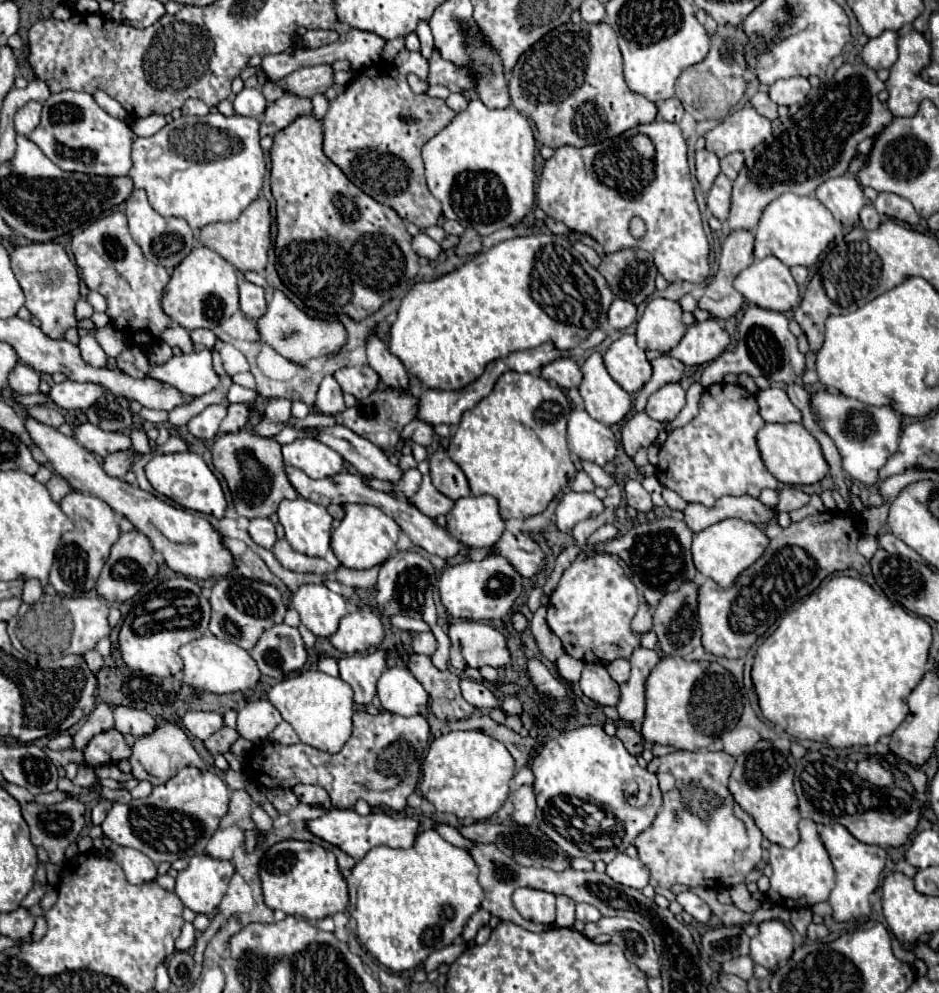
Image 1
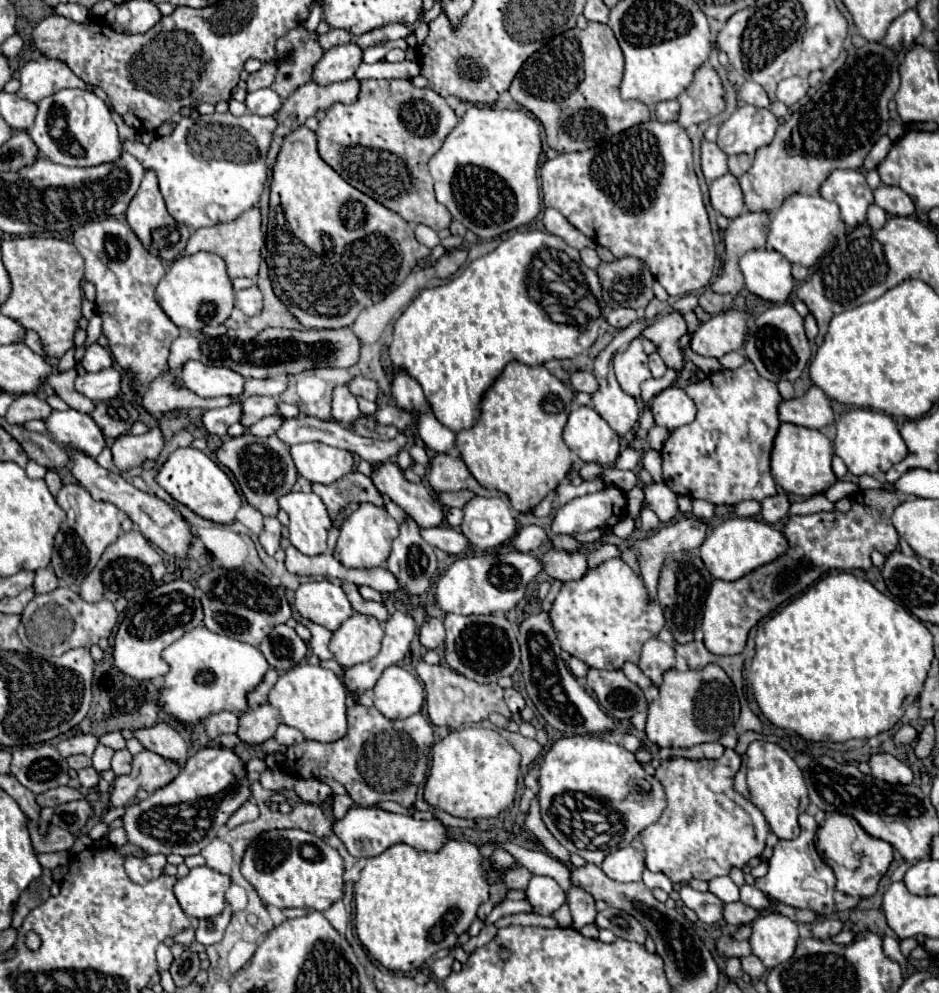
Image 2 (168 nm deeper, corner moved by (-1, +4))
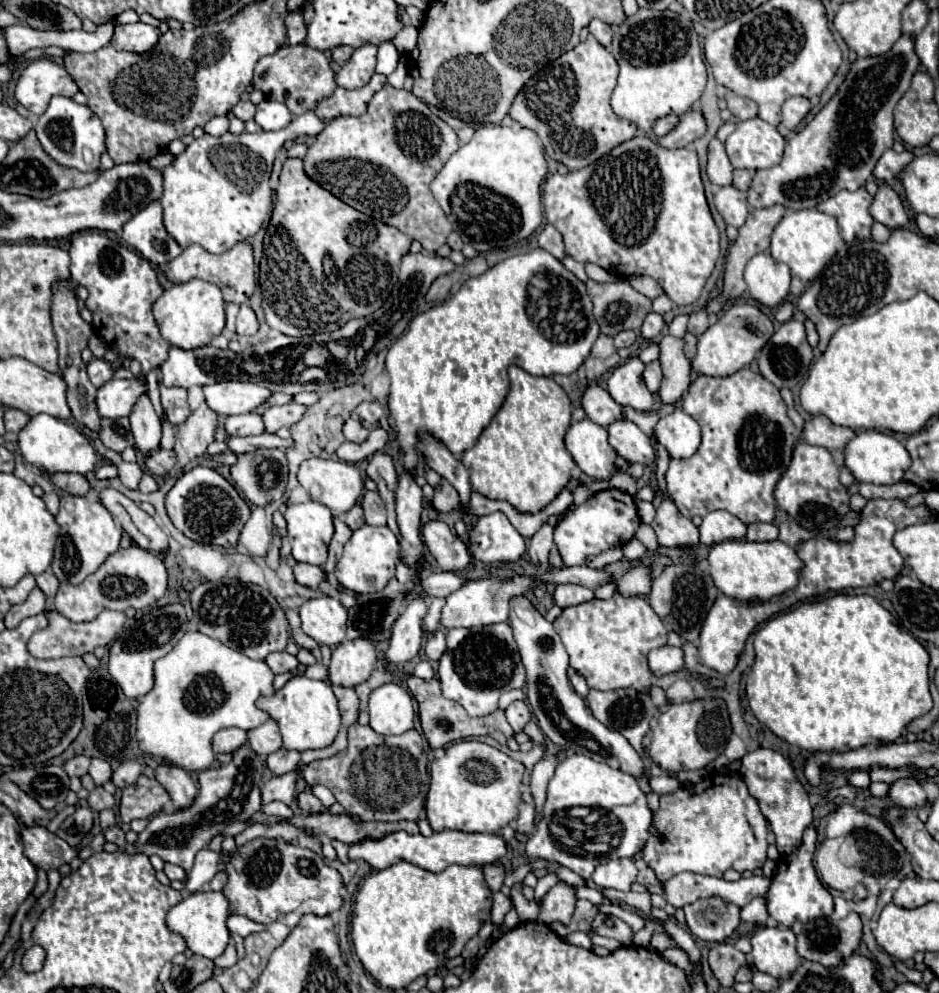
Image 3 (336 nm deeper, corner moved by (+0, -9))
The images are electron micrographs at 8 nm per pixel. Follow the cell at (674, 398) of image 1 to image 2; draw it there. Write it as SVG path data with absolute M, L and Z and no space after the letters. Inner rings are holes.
M668 387L662 393L658 393L650 401L656 425L672 431L680 425L688 425L696 417L696 405L694 401L684 393L680 387Z

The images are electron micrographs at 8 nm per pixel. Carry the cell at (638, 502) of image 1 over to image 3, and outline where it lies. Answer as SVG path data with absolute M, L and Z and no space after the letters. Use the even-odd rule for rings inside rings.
M669 498L657 506L657 516L651 522L651 528L655 530L661 546L693 546L699 542L699 530L675 508Z

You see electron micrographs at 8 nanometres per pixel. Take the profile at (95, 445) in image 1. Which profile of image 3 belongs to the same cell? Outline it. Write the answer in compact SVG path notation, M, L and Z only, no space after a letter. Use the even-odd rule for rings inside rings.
M37 414L31 418L31 422L17 434L19 450L23 458L31 464L35 464L39 470L47 472L77 472L77 474L89 474L95 470L97 464L97 452L91 446L91 440L77 430L73 424L67 424L65 420L59 420L49 414Z

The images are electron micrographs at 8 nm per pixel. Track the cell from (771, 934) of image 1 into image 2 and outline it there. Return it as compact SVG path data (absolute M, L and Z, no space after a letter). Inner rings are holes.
M766 913L752 923L752 953L768 967L776 967L792 957L798 943L798 925L780 915Z

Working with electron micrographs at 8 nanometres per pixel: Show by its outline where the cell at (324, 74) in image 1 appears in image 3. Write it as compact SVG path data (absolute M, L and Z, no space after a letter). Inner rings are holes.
M365 44L361 48L357 48L351 54L351 58L337 70L337 74L335 74L337 86L341 86L345 90L365 86L375 72L375 54L377 54L375 44Z

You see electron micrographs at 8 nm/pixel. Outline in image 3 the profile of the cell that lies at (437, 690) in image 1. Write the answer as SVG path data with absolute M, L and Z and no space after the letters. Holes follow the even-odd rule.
M409 676L407 680L411 694L415 696L415 700L419 702L419 718L421 718L421 726L423 732L429 740L429 746L435 748L443 748L449 742L461 740L461 738L469 738L469 736L485 736L485 734L493 734L495 730L501 730L505 736L513 736L513 730L509 726L509 722L505 720L505 712L501 708L497 708L493 714L483 716L483 718L471 718L463 706L459 706L459 702L449 700L443 696L441 692L441 684L437 678L431 680L421 680L417 676Z

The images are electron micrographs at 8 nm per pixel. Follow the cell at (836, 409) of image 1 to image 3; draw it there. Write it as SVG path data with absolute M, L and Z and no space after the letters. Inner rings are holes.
M861 430L855 434L853 440L847 442L843 448L845 456L845 468L855 476L855 482L871 482L871 484L897 484L905 470L911 466L911 456L905 450L905 446L879 430Z

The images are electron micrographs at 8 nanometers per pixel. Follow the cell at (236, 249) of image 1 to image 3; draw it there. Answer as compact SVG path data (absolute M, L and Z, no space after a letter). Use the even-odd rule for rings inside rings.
M247 240L243 242L237 242L233 248L229 248L227 252L223 254L211 254L207 252L203 246L199 244L193 244L189 248L185 248L179 258L171 260L167 264L167 270L165 270L165 276L173 282L173 284L179 284L179 282L187 282L191 278L203 278L203 280L209 280L209 282L215 282L221 290L223 290L223 298L225 302L245 302L253 290L255 290L255 262L253 262L253 248Z

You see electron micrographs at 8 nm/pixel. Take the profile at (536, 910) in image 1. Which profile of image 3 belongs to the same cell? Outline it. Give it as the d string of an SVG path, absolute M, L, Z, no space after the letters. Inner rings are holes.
M561 882L555 884L541 900L539 900L539 924L551 924L551 922L561 922L561 924L569 924L571 914L575 910L575 890Z

